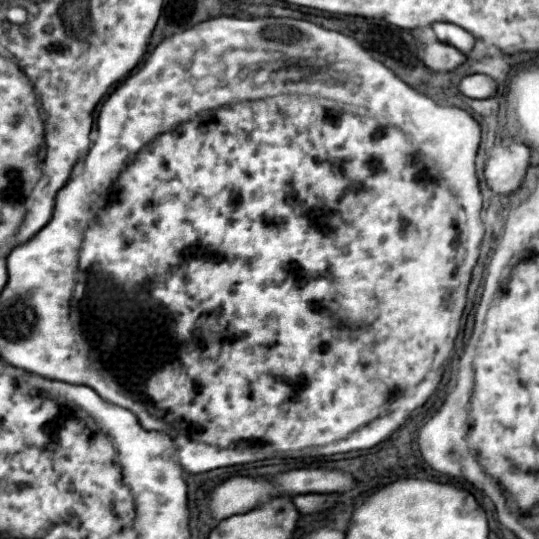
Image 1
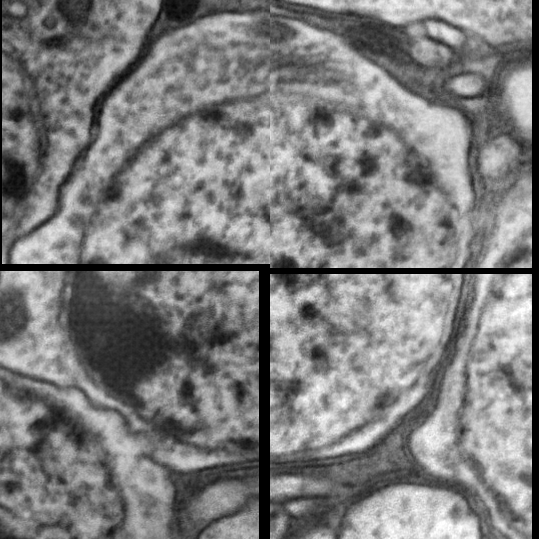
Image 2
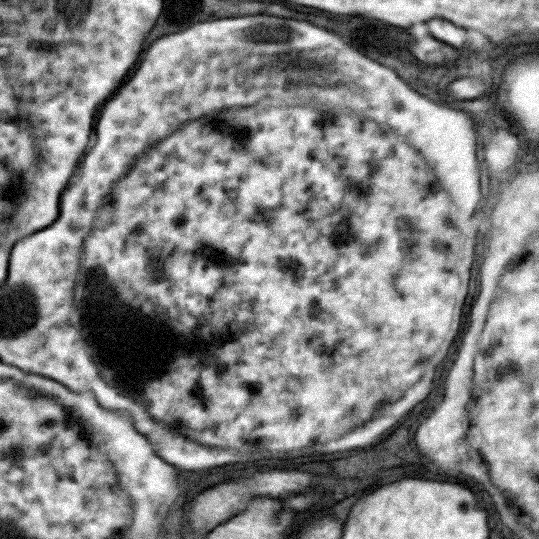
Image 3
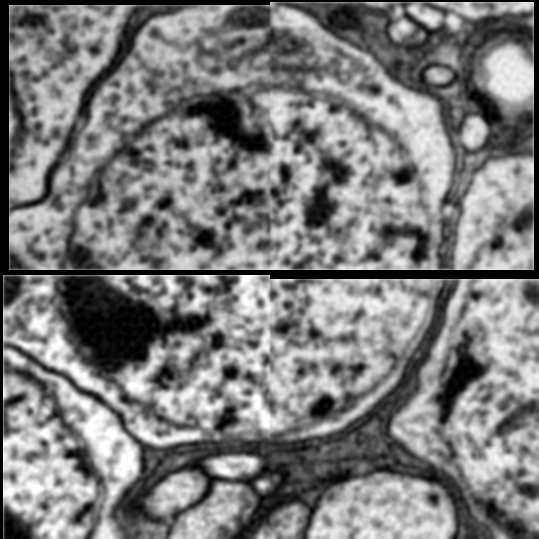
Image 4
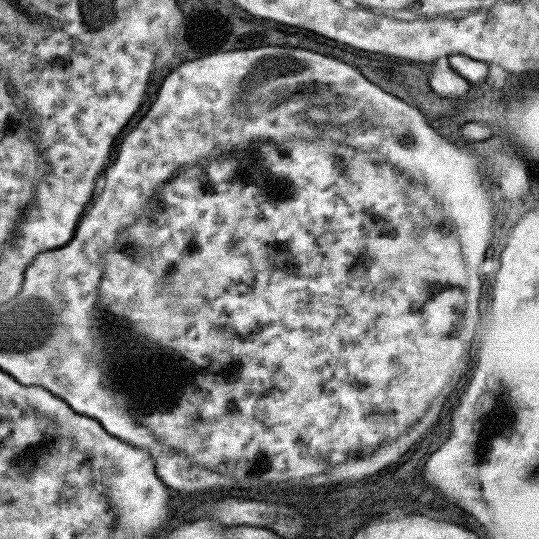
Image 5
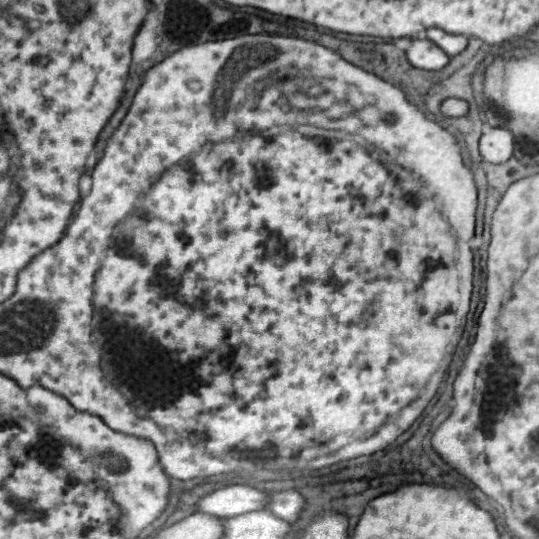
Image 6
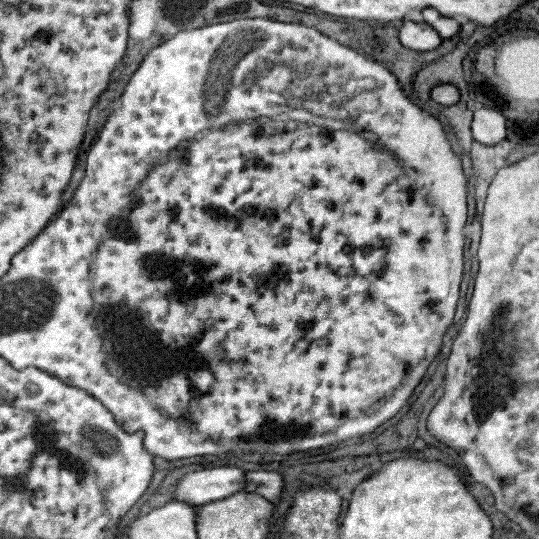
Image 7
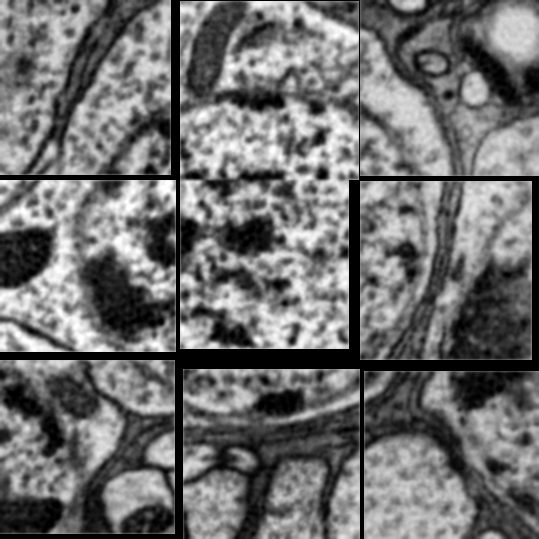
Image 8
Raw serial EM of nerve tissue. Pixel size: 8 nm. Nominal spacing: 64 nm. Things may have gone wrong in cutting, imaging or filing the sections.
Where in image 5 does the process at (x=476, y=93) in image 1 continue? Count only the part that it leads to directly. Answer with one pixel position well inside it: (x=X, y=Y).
(x=474, y=132)

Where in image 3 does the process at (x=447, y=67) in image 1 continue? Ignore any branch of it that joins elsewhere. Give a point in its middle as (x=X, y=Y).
(x=430, y=51)

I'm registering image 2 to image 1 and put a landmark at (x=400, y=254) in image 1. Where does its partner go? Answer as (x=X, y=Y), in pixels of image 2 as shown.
(x=393, y=252)

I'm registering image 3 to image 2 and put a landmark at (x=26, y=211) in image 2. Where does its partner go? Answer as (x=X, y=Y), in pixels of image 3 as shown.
(x=25, y=217)

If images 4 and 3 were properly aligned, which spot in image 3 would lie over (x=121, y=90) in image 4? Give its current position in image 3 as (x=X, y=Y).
(x=129, y=112)

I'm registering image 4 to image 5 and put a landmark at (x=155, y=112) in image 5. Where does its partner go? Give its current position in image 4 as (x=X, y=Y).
(x=125, y=66)

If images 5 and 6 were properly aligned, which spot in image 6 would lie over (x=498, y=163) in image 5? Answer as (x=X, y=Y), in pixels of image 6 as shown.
(x=484, y=136)

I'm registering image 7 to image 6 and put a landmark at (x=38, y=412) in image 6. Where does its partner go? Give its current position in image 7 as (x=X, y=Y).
(x=30, y=392)

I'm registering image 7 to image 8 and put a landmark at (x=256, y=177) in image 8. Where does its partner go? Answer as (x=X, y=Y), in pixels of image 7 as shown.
(x=269, y=209)

